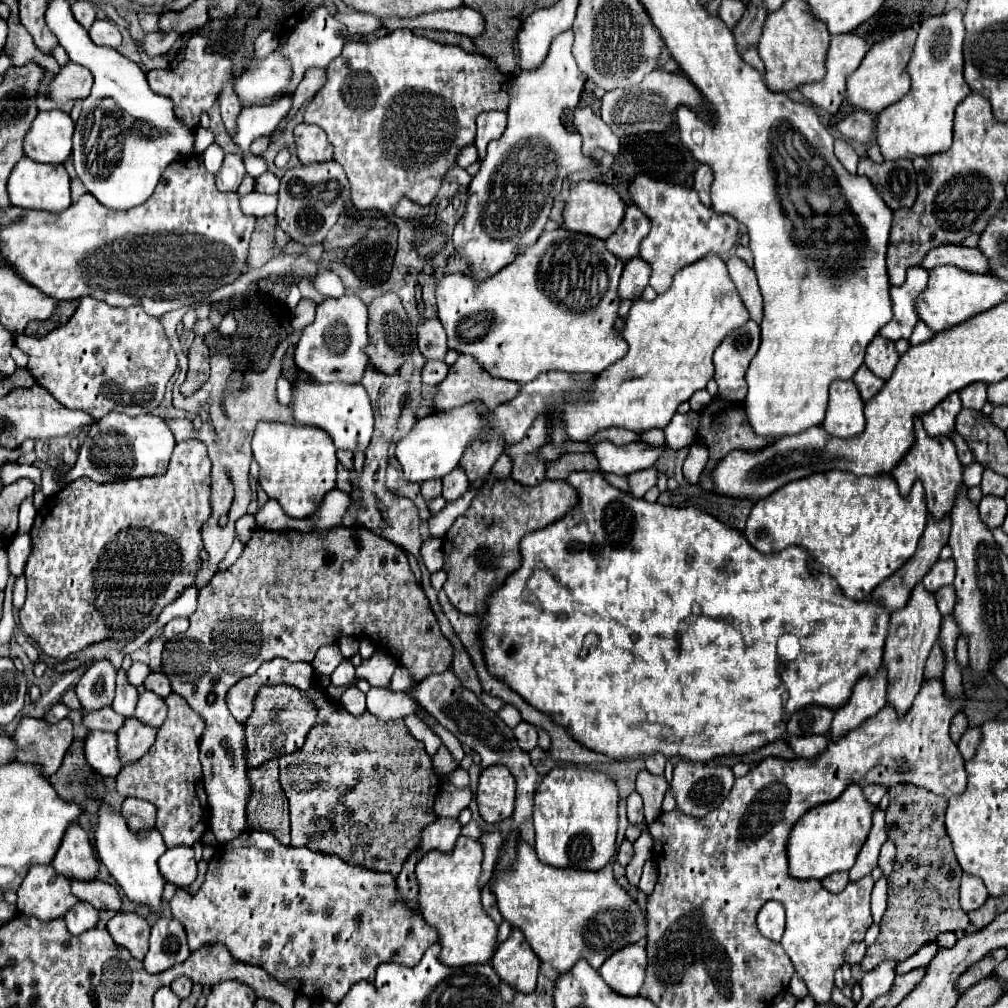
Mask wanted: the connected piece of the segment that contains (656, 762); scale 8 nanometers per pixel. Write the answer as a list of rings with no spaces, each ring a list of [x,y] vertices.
[[[653,754],[653,756],[645,758],[645,766],[651,774],[663,774],[665,764],[667,764],[667,758],[663,754]]]

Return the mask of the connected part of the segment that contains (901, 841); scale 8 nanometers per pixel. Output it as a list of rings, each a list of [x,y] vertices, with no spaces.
[[[895,784],[887,790],[887,796],[889,796],[889,806],[885,810],[887,812],[887,836],[889,836],[889,840],[895,842],[897,858],[895,858],[893,872],[887,878],[889,904],[887,904],[887,912],[881,920],[881,932],[879,932],[875,944],[867,948],[865,958],[859,964],[851,966],[851,976],[857,982],[861,982],[863,976],[869,970],[873,970],[877,964],[887,962],[887,960],[903,962],[903,960],[911,958],[921,946],[935,942],[935,938],[941,932],[963,932],[969,926],[969,916],[959,906],[959,882],[961,882],[963,870],[957,864],[957,858],[953,854],[953,844],[945,832],[943,816],[945,816],[947,800],[921,788],[921,786],[915,786],[915,784]]]

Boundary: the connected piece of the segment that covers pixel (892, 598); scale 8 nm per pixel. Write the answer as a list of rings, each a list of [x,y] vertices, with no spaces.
[[[949,514],[943,516],[941,520],[935,520],[933,516],[929,516],[927,528],[919,540],[917,552],[893,576],[889,576],[887,582],[881,582],[873,590],[871,598],[881,600],[889,608],[889,612],[895,612],[897,608],[901,608],[901,604],[909,600],[909,592],[913,590],[913,584],[921,582],[925,572],[929,572],[929,568],[937,562],[941,548],[949,540],[949,528],[951,528]]]

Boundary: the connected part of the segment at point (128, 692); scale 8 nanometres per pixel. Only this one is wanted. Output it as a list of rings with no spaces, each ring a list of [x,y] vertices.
[[[121,668],[117,672],[117,696],[113,700],[113,710],[119,712],[121,716],[133,716],[137,700],[139,700],[139,692],[133,684],[129,684],[127,672]]]

